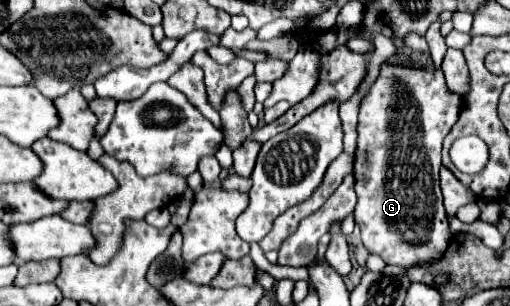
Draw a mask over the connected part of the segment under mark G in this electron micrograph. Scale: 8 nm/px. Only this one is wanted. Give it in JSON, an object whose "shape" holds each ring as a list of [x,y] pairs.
{"shape":[[[380,65],[380,75],[360,99],[358,113],[358,149],[354,155],[354,179],[358,203],[354,209],[356,225],[362,231],[364,247],[380,255],[388,265],[398,267],[432,267],[436,265],[450,239],[448,215],[442,205],[440,191],[440,151],[442,141],[456,123],[460,97],[448,93],[444,73],[440,69],[418,69],[406,65]]]}

